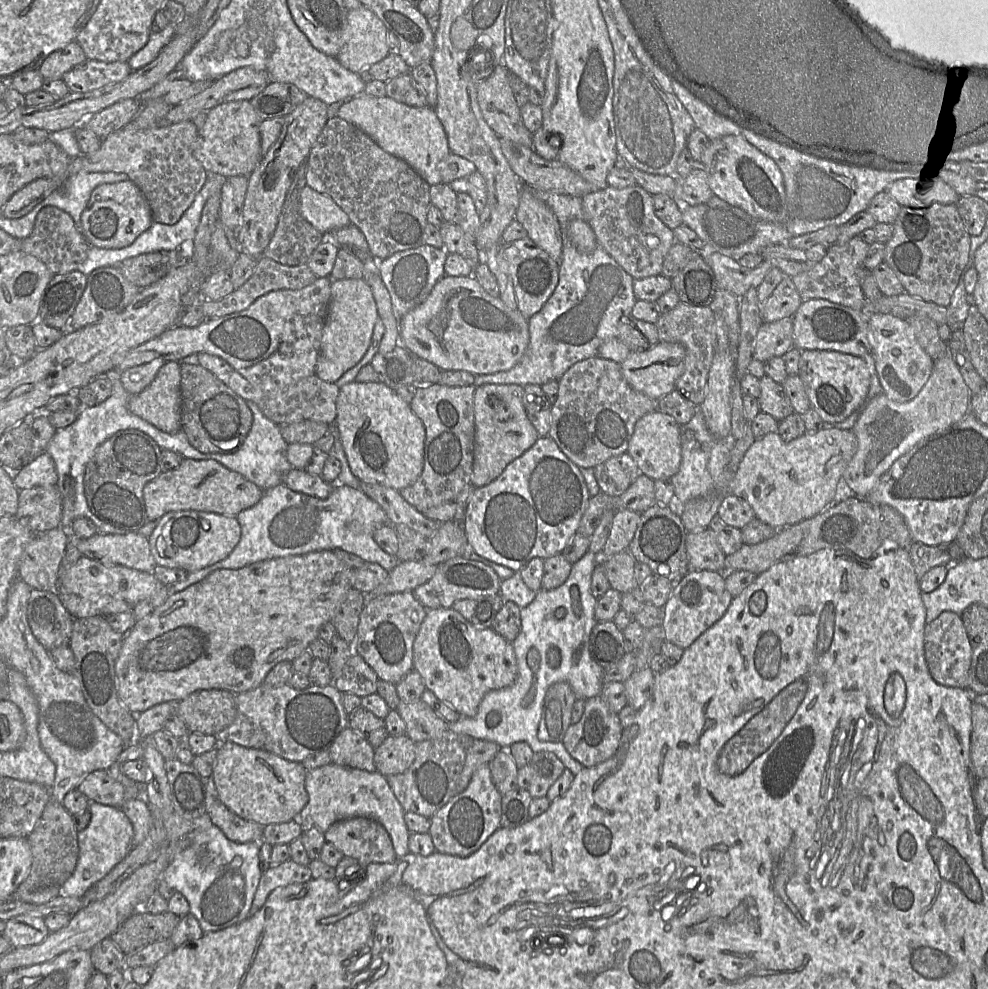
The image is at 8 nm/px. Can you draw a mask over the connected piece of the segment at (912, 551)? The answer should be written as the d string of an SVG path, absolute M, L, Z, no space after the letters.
M913 541L908 550L919 581L931 568L939 565L950 567L954 563L949 545L929 546Z

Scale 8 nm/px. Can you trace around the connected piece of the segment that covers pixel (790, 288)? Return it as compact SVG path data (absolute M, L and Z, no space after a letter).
M785 276L760 307L762 320L771 323L784 318L792 318L802 302L792 278Z

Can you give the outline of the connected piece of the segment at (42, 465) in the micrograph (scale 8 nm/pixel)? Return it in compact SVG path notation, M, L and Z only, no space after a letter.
M42 452L33 461L13 473L13 482L18 490L36 486L57 485L55 463L48 452Z

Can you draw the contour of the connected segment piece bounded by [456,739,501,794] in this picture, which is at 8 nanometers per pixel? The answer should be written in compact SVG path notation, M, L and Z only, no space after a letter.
M482 739L473 740L467 750L464 767L456 785L457 794L466 789L473 772L482 764L490 764L500 749L500 746L494 742Z

